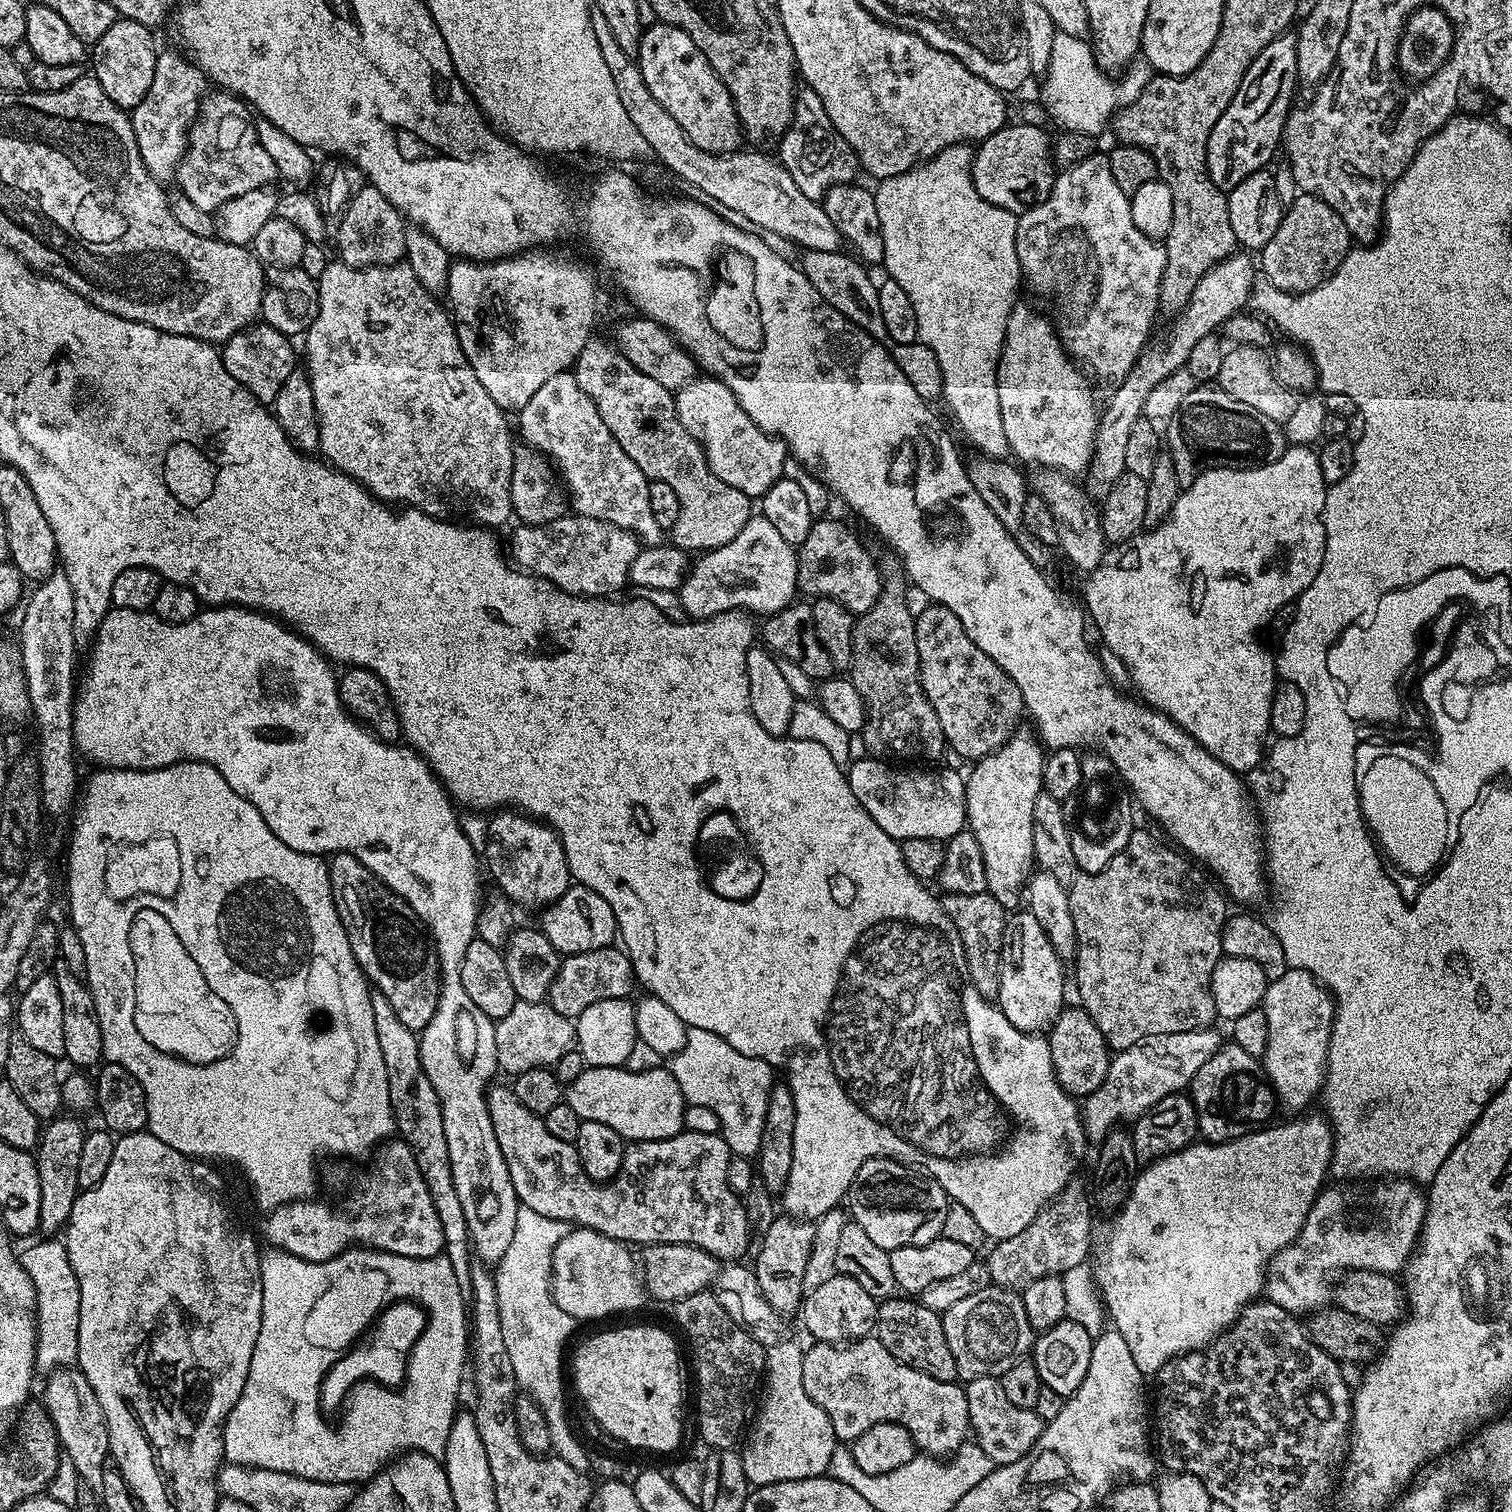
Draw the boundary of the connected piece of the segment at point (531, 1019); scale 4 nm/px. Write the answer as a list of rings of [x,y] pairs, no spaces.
[[[517,999],[514,1010],[506,1018],[495,1021],[496,1062],[501,1073],[516,1077],[526,1070],[554,1066],[562,1054],[573,1051],[577,1025],[569,1017],[558,1014],[547,1002]]]

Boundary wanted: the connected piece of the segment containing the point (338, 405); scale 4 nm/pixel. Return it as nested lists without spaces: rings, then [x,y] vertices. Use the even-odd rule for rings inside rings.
[[[330,262],[318,281],[318,318],[308,327],[303,337],[302,360],[308,363],[306,375],[312,387],[316,415],[320,417],[319,455],[333,468],[345,472],[352,480],[363,484],[378,500],[392,506],[407,506],[434,516],[438,520],[467,522],[472,526],[496,526],[513,519],[511,504],[511,474],[517,449],[512,446],[512,432],[508,429],[509,417],[486,394],[478,374],[470,366],[458,342],[455,323],[449,309],[437,297],[427,292],[419,278],[406,262],[385,268],[352,268],[343,262]]]

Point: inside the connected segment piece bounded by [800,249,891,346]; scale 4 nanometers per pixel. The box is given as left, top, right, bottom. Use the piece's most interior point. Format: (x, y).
(843, 281)

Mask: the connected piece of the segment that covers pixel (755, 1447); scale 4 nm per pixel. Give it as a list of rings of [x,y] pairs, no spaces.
[[[792,1338],[778,1341],[767,1349],[764,1358],[766,1375],[762,1380],[764,1401],[739,1449],[742,1470],[746,1470],[749,1485],[814,1478],[828,1471],[830,1454],[834,1454],[838,1441],[834,1426],[830,1426],[830,1418],[826,1418],[826,1410],[822,1410],[822,1406],[806,1394],[806,1386],[802,1386],[804,1353],[805,1349],[799,1348]]]

